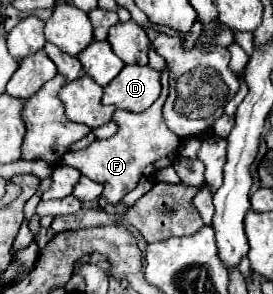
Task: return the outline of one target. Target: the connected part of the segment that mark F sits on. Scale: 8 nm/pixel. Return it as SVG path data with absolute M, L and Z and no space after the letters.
M167 67L161 71L161 85L163 85L163 91L161 91L159 99L147 111L131 113L131 111L117 109L113 113L113 121L119 127L117 133L109 139L95 139L83 151L65 153L59 167L67 165L67 167L79 169L85 177L89 177L105 187L103 197L109 203L119 203L131 189L135 189L135 185L139 183L141 177L153 175L153 173L173 165L173 161L177 159L179 149L181 149L181 139L167 129L163 115L161 115L161 109L167 99L167 91L169 91L169 69Z

